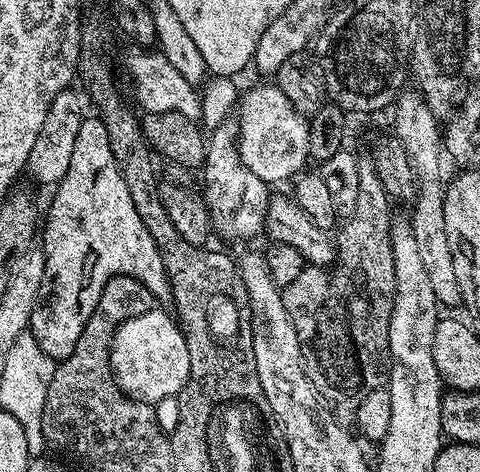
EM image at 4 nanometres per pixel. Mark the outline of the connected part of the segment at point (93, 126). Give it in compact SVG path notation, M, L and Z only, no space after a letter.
M87 115L80 122L68 174L64 174L53 192L40 232L40 247L46 253L44 278L28 330L44 354L61 362L72 354L80 330L92 318L92 310L96 310L96 302L100 302L100 294L112 277L136 278L148 286L159 305L169 305L172 297L156 242L152 242L148 228L140 222L140 214L136 214L136 206L132 206L124 174L120 174L116 154L112 154L112 146L108 144L108 126L104 126L98 115Z

